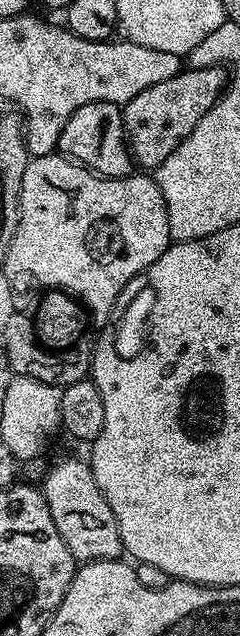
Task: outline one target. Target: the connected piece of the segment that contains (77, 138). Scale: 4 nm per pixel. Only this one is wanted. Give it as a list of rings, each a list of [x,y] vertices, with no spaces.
[[[91,101],[91,105],[79,105],[79,109],[71,113],[67,125],[63,125],[63,133],[59,133],[57,151],[107,179],[124,179],[135,171],[129,144],[125,142],[125,116],[116,103]]]

